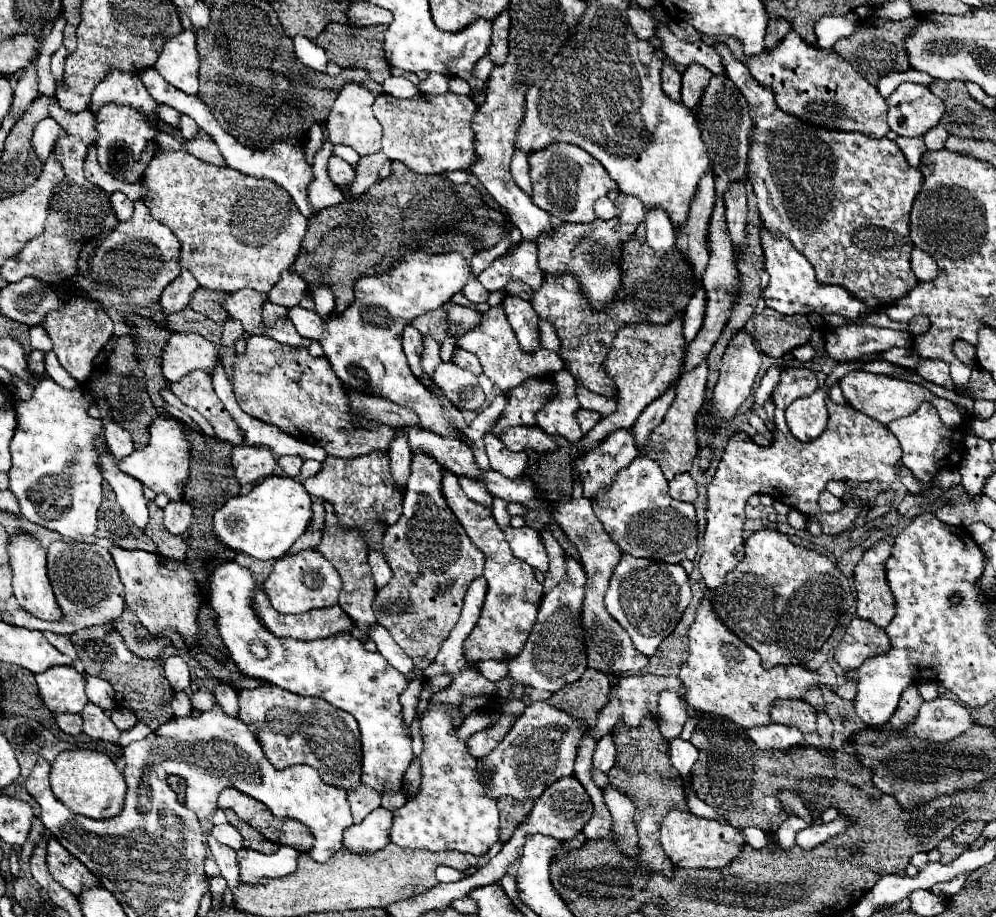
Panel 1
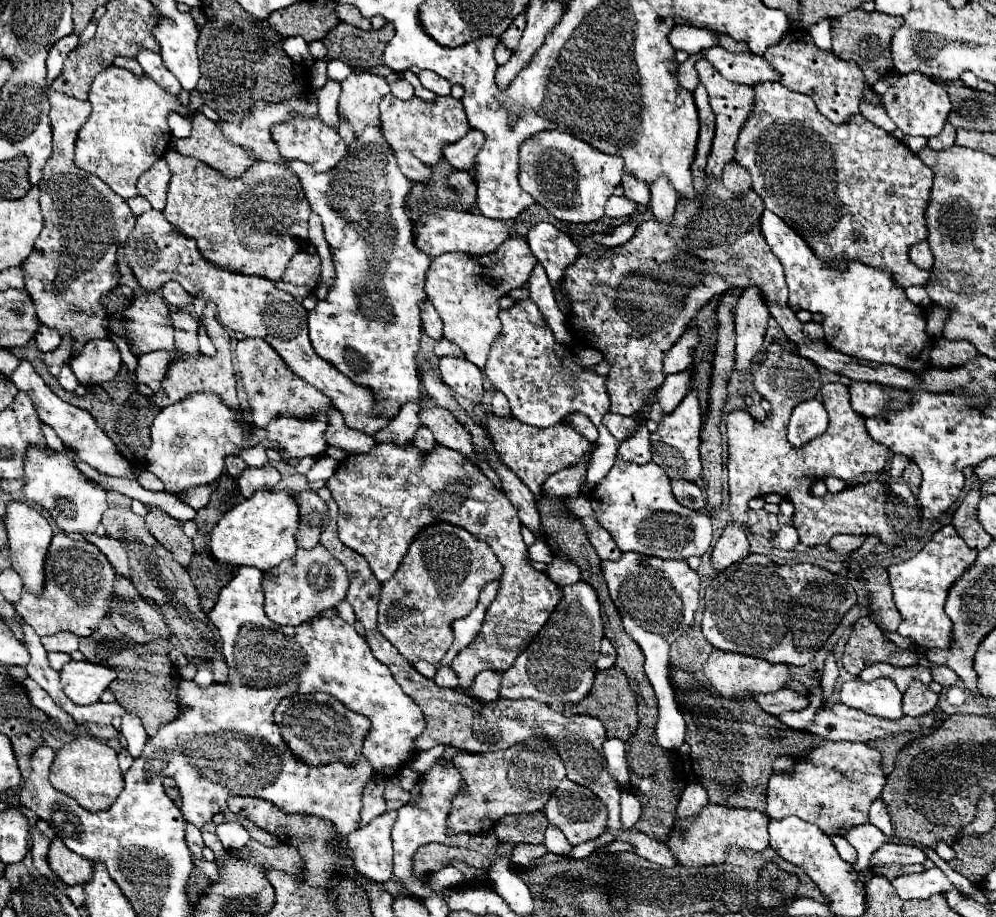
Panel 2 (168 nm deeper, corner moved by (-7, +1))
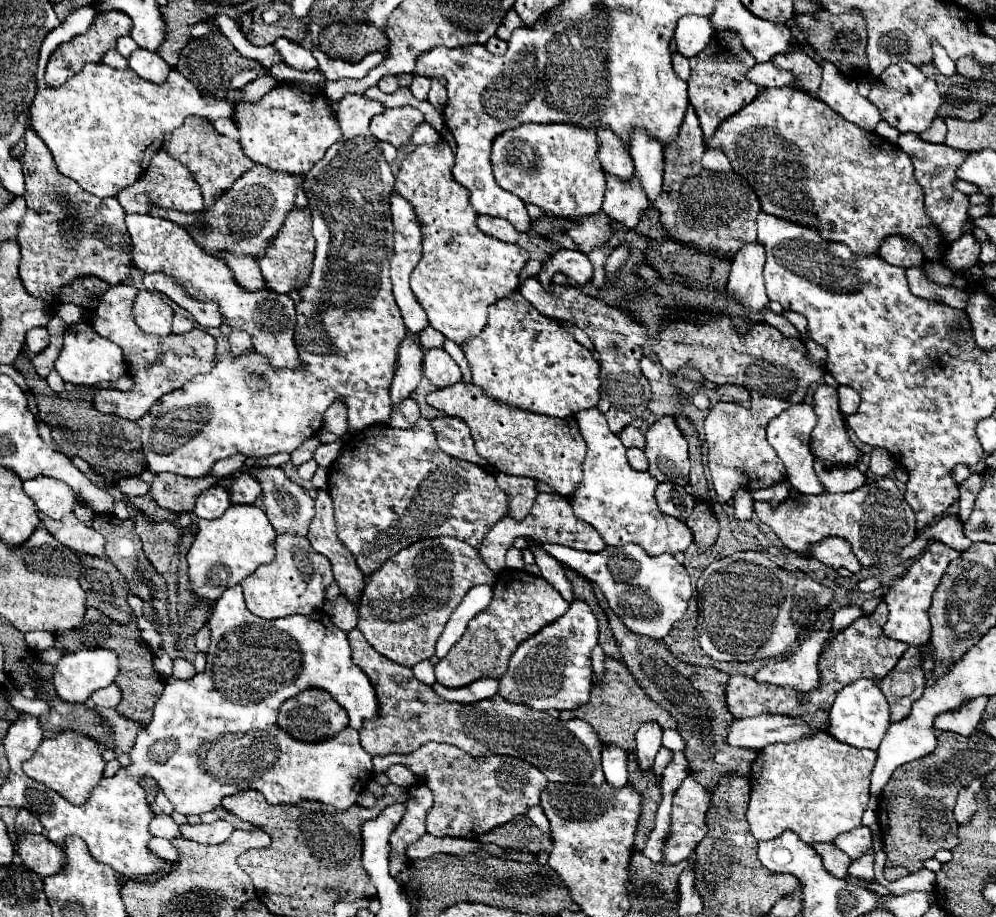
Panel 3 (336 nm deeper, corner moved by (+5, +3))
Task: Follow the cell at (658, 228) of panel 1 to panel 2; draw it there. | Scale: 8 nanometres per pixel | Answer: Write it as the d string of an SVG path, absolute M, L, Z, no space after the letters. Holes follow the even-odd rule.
M661 177L651 183L651 211L655 219L659 219L661 223L671 223L677 199L679 195L677 191L673 191L673 185L669 183L669 179Z

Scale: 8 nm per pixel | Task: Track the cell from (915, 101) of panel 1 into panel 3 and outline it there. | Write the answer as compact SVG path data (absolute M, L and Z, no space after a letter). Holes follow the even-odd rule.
M901 61L881 73L881 77L873 83L869 91L869 101L881 111L883 121L887 121L899 133L919 135L925 129L929 129L931 121L937 117L941 95L939 95L937 83L933 79L927 79L919 67Z

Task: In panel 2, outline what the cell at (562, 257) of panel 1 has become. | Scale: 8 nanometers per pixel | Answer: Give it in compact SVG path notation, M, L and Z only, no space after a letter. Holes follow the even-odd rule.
M623 171L623 181L621 181L623 189L625 189L625 197L635 201L639 207L649 205L649 185L641 183L635 175L629 175L627 171Z

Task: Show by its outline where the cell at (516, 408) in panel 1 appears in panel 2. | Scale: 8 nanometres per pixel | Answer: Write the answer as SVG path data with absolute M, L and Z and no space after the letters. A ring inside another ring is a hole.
M523 299L511 309L502 309L499 312L499 319L502 323L502 330L499 337L491 345L491 353L485 365L485 375L493 389L501 391L511 407L511 413L533 427L551 427L553 423L563 421L563 417L573 415L573 413L583 413L587 415L593 425L601 425L603 415L609 411L609 393L605 389L605 377L597 375L593 367L583 367L575 363L573 359L573 349L555 341L553 331L547 327L541 311L531 299Z

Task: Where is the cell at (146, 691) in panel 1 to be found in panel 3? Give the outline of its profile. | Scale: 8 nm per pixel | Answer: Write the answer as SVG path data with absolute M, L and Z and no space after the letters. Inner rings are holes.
M87 609L83 623L73 629L73 631L63 631L59 633L57 641L69 651L81 651L81 649L95 649L95 647L103 647L103 649L111 649L117 653L119 657L119 673L115 677L117 687L121 689L121 703L115 707L119 715L133 719L141 725L147 725L151 721L153 715L153 707L157 703L157 699L163 693L165 687L165 679L153 669L153 653L149 649L149 645L141 639L141 631L137 627L135 621L131 621L129 625L119 625L115 621L109 621L109 617L105 617L101 611L97 609Z

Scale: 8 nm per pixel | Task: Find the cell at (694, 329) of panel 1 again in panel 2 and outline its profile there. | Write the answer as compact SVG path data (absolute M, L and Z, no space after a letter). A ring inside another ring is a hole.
M687 331L665 355L663 359L663 371L665 375L671 375L671 373L681 373L685 371L689 365L691 365L691 351L693 347L697 345L697 331Z

